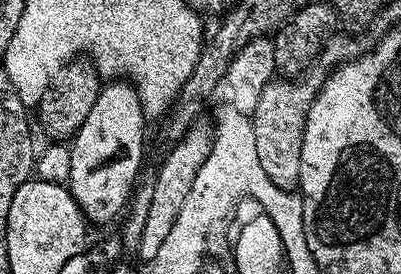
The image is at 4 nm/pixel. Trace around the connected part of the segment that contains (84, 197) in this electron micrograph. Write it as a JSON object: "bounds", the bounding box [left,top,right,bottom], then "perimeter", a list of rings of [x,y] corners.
{"bounds":[67,80,145,222],"perimeter":[[[112,80],[101,85],[98,100],[90,108],[90,116],[82,120],[82,128],[70,139],[70,176],[67,180],[68,190],[74,196],[85,219],[92,222],[112,222],[125,213],[132,196],[136,180],[145,165],[144,161],[144,109],[138,100],[138,92],[127,80]]]}

